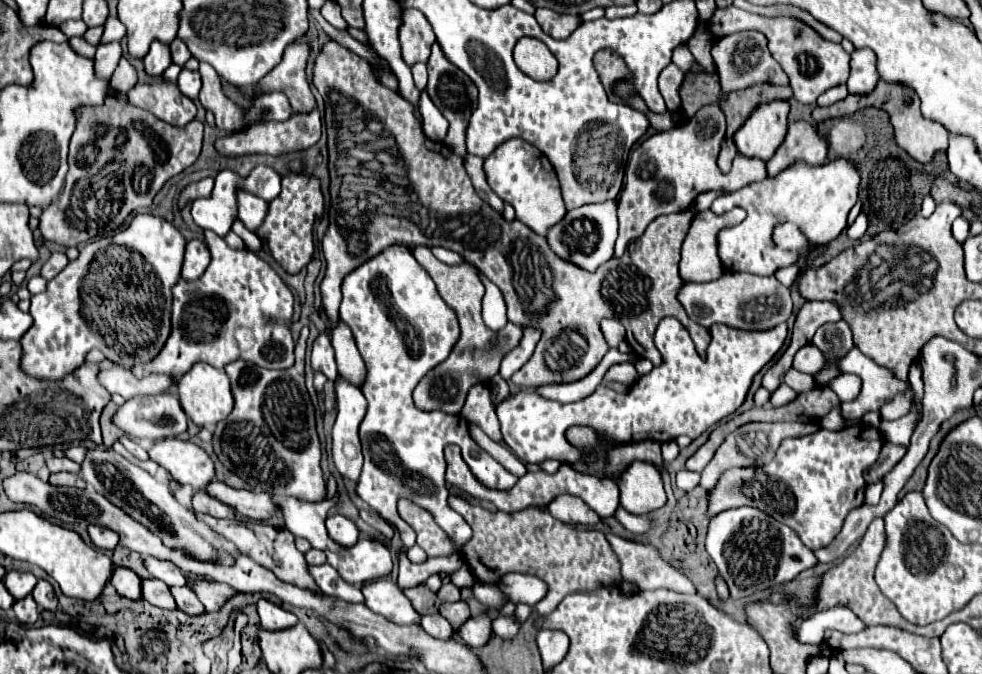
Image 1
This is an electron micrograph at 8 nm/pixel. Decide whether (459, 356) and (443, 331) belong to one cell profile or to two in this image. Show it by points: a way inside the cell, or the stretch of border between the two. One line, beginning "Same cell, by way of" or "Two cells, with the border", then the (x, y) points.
Two cells, with the border (446, 304), (457, 315), (460, 326), (460, 338), (450, 351), (448, 358), (434, 368)

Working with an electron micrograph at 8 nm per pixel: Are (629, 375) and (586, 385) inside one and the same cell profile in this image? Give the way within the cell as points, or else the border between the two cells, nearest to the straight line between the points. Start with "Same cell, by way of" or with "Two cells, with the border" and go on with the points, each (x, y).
Two cells, with the border (603, 383), (604, 376), (612, 365), (617, 365), (618, 363), (630, 361)

